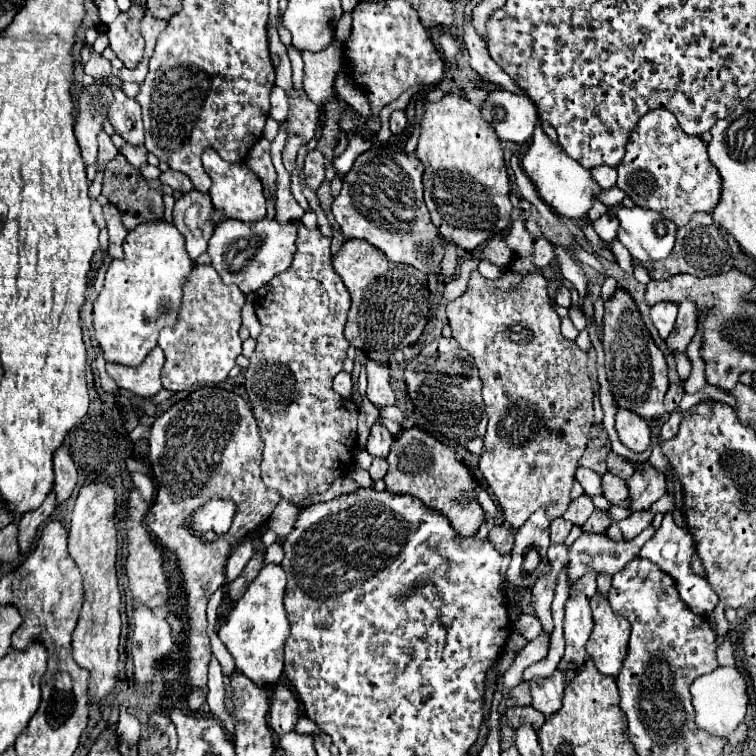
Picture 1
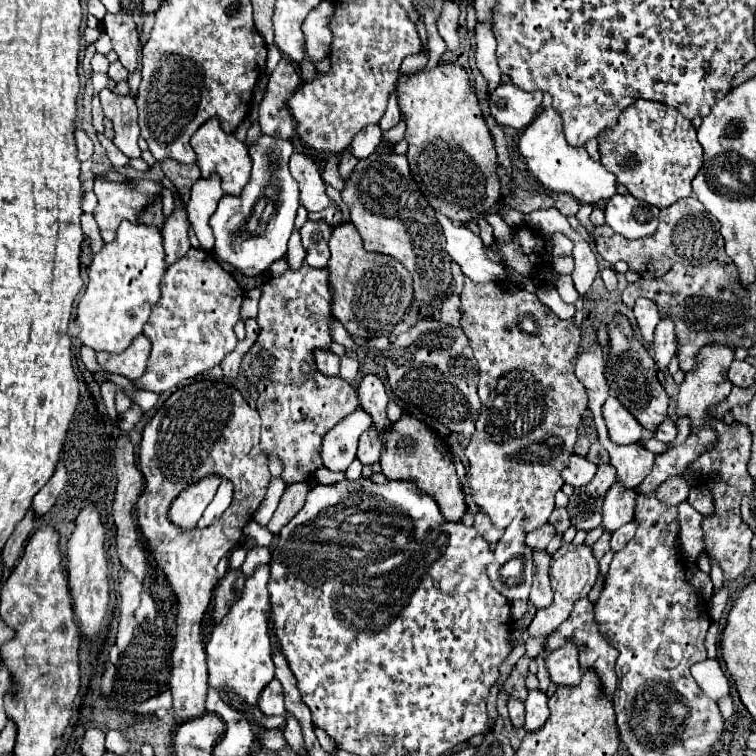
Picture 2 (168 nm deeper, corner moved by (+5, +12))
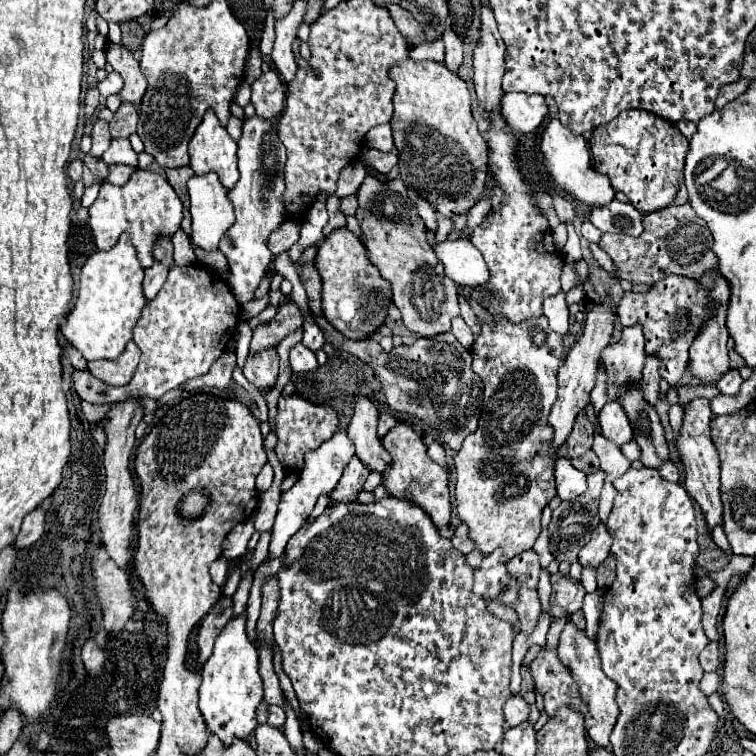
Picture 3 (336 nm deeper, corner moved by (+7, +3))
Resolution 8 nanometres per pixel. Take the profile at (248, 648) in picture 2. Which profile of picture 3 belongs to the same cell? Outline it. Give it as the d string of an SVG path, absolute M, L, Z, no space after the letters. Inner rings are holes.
M247 613L233 617L215 639L211 657L201 667L203 683L199 687L199 709L211 733L217 733L225 745L233 737L245 739L255 727L255 709L263 701L263 679L259 675L259 651L247 637Z

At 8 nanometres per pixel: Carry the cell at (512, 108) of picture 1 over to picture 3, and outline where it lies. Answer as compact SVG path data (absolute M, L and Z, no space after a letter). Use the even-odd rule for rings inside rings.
M505 93L501 99L501 117L513 133L535 131L547 115L547 103L543 95L527 93Z

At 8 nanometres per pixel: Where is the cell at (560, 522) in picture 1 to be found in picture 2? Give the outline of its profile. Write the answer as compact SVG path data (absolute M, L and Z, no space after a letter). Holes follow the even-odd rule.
M543 524L541 528L537 528L537 530L533 530L531 534L527 534L525 544L527 544L527 548L531 548L533 552L541 552L541 550L547 548L549 540L553 538L553 534L555 534L553 526L551 526L551 524Z

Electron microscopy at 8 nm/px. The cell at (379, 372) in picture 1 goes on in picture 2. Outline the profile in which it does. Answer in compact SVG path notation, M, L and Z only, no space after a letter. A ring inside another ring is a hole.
M373 374L363 376L363 380L357 388L357 398L359 398L361 408L373 418L373 428L377 432L383 432L389 426L389 420L385 414L385 408L389 404L389 396L385 392L383 382Z

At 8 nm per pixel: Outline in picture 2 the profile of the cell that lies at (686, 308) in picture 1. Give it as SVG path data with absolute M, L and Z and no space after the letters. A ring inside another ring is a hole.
M663 318L655 328L655 342L653 342L653 358L657 364L657 370L665 370L677 350L675 342L675 330L673 320Z

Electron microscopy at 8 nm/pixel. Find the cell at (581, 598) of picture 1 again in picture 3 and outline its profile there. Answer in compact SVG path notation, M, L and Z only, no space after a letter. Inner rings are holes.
M542 648L531 663L530 672L535 687L543 693L545 711L549 713L549 717L553 717L553 713L557 713L559 707L573 707L581 713L587 713L585 701L579 695L571 669L561 663L556 648L551 651Z

